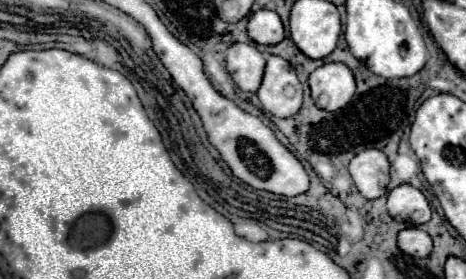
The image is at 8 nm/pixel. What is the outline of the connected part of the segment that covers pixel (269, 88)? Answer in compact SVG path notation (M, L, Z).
M278 55L266 57L266 71L256 91L262 109L278 119L292 117L302 107L302 87L290 63Z

